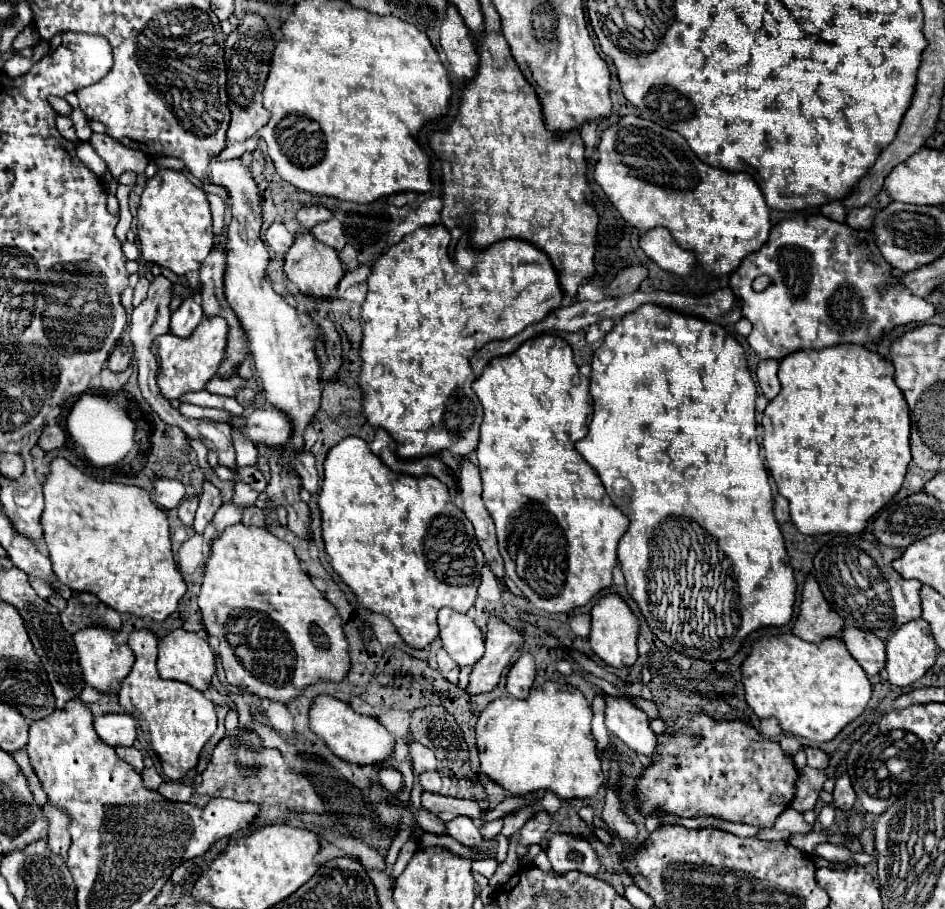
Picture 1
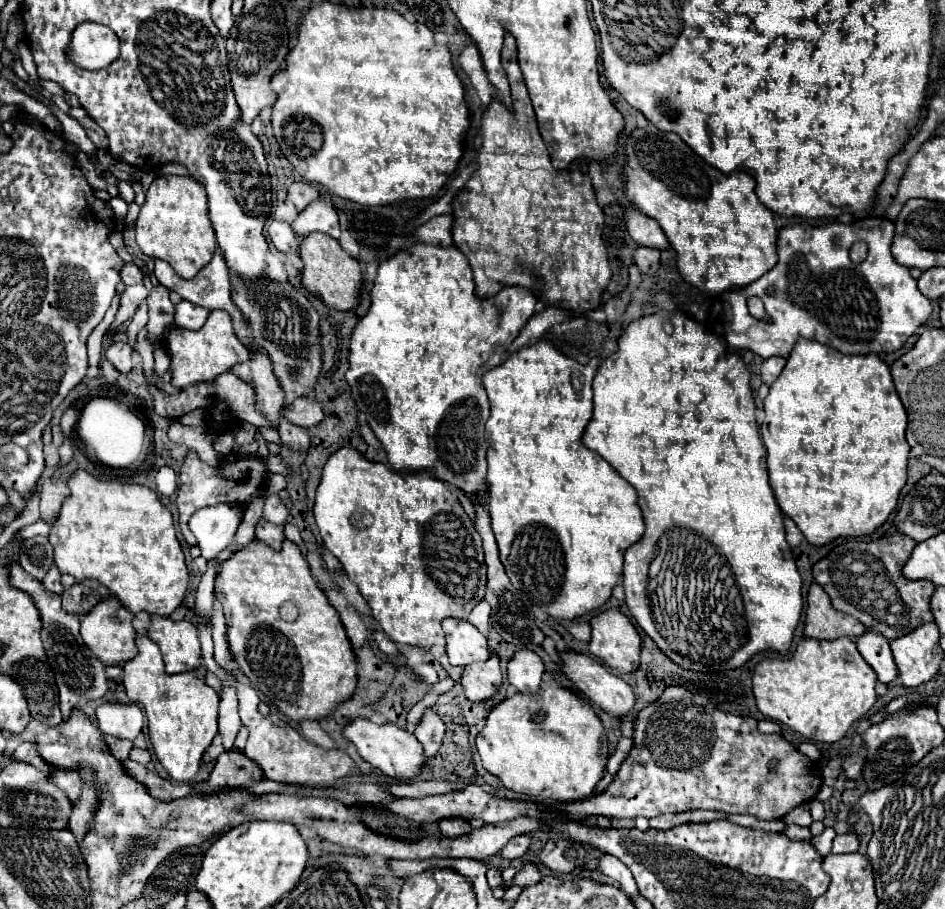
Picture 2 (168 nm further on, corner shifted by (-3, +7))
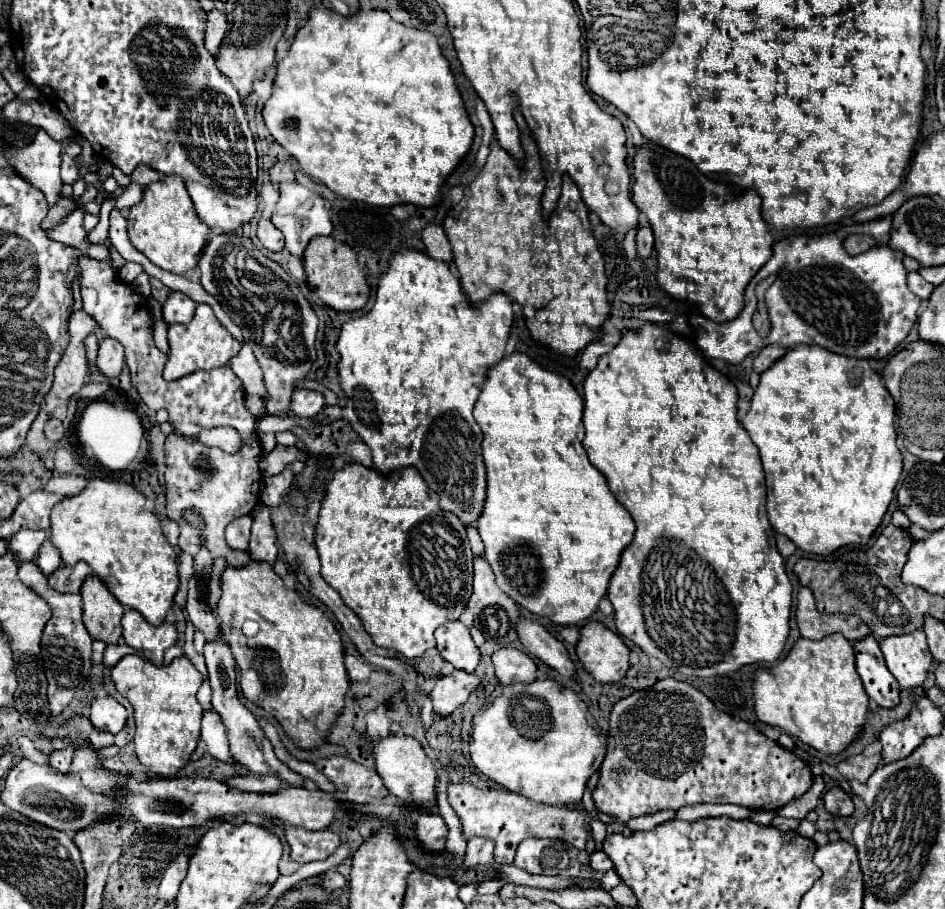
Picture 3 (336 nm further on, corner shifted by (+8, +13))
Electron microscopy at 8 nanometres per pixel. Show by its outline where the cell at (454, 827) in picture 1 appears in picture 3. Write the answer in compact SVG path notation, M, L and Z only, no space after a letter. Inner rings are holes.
M420 815L416 821L416 837L428 851L442 851L448 837L448 827L440 815Z

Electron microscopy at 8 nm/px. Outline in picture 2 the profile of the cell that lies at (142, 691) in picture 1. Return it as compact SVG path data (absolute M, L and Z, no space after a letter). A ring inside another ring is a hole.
M137 637L137 655L123 667L123 685L131 703L139 705L149 719L149 737L155 755L169 777L187 783L199 771L201 757L217 735L219 695L195 671L167 675L159 647L147 637Z

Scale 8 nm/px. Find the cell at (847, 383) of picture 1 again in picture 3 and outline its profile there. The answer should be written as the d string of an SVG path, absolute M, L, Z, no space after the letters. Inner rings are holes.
M800 345L800 347L790 349L770 369L766 369L760 375L760 383L758 383L754 397L752 397L752 407L746 413L746 417L742 419L742 425L748 431L752 443L760 451L760 459L764 465L764 475L766 475L766 491L768 491L766 511L768 511L768 517L770 517L774 531L792 539L796 543L796 547L800 547L802 551L816 553L816 555L828 555L842 545L866 545L870 535L882 523L884 513L888 511L888 505L894 497L894 487L896 487L896 483L900 479L900 471L902 471L902 455L900 455L900 449L896 447L895 417L894 399L890 397L888 389L884 387L882 377L870 367L870 363L866 359L842 357L842 355L836 355L836 353L822 349L822 347Z

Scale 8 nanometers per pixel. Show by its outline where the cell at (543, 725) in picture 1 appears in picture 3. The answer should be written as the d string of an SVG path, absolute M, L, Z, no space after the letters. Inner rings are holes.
M498 649L492 655L492 663L502 687L474 715L470 739L474 767L508 791L520 793L536 803L578 803L586 781L599 770L606 753L606 737L600 735L598 725L590 719L586 703L574 691L552 679L536 681L536 663L520 649Z

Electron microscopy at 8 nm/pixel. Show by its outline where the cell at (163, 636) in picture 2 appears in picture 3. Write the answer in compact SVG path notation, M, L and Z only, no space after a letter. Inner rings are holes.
M138 611L124 613L124 639L130 647L144 653L154 665L164 663L164 651L178 641L178 629L174 623L164 621L160 627L150 625Z

